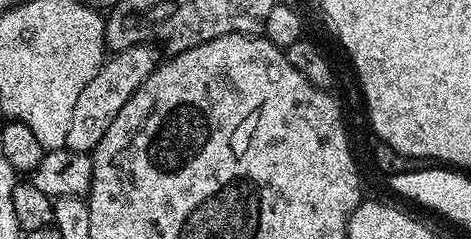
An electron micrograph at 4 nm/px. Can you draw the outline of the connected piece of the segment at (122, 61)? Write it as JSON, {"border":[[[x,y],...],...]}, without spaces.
{"border":[[[150,45],[132,46],[114,53],[106,59],[91,83],[83,88],[78,103],[75,104],[74,115],[71,116],[70,131],[67,132],[66,147],[77,153],[92,153],[99,140],[103,138],[119,109],[127,104],[127,100],[144,84],[147,76],[159,64],[159,57]]]}

